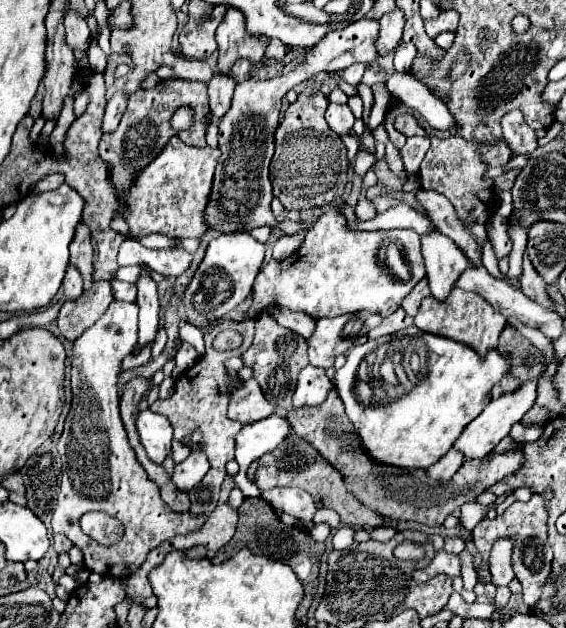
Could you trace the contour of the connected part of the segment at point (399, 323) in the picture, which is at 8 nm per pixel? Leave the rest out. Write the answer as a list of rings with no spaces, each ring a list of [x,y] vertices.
[[[400,307],[400,309],[396,309],[392,315],[384,317],[384,321],[368,333],[368,339],[378,339],[378,337],[382,337],[382,335],[396,333],[396,331],[406,329],[406,327],[410,327],[410,325],[412,325],[412,317],[406,315],[404,309]]]

